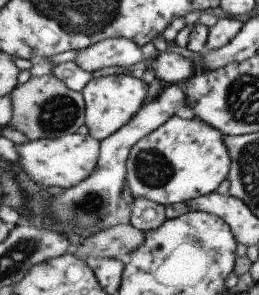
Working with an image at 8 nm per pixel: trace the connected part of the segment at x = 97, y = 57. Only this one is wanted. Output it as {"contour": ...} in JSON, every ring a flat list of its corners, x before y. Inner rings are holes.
{"contour":[[128,38,107,39,77,52,74,62,83,70,95,72,105,66,133,66,143,60,141,47]]}

